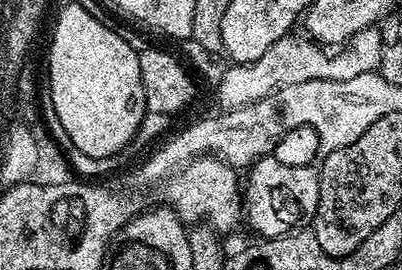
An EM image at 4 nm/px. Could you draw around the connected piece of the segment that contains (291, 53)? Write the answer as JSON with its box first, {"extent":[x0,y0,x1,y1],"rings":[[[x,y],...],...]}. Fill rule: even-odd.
{"extent":[216,27,385,109],"rings":[[[379,27],[358,30],[348,39],[348,43],[329,51],[307,35],[289,34],[278,38],[262,58],[258,58],[249,64],[232,64],[224,72],[222,82],[216,88],[218,100],[225,109],[244,107],[255,100],[266,98],[276,90],[284,86],[297,85],[310,79],[350,79],[358,74],[375,72],[382,62],[385,37],[380,37]],[[328,52],[332,52],[328,56]]]}

